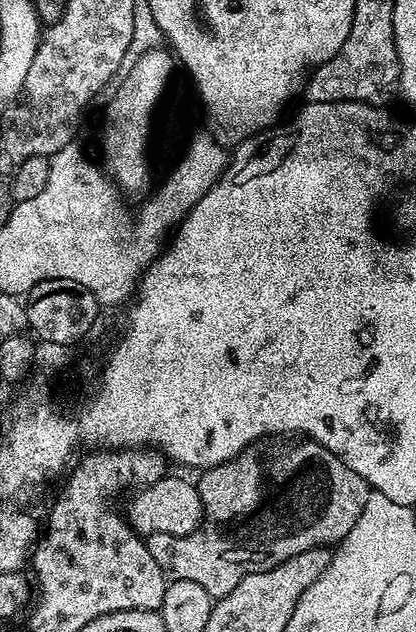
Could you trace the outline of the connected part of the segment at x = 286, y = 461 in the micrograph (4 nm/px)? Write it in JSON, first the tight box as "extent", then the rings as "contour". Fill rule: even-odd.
{"extent":[147,438,370,598],"contour":[[[305,438],[302,444],[290,448],[280,448],[277,444],[258,442],[245,449],[234,460],[214,468],[204,469],[201,480],[196,481],[197,493],[201,495],[203,523],[190,536],[176,536],[166,532],[156,532],[147,537],[151,558],[173,580],[199,582],[203,590],[214,598],[231,594],[235,586],[248,572],[266,572],[312,548],[336,546],[345,535],[359,522],[363,506],[370,494],[366,480],[359,478],[351,466],[347,466],[331,450],[322,444]]]}

